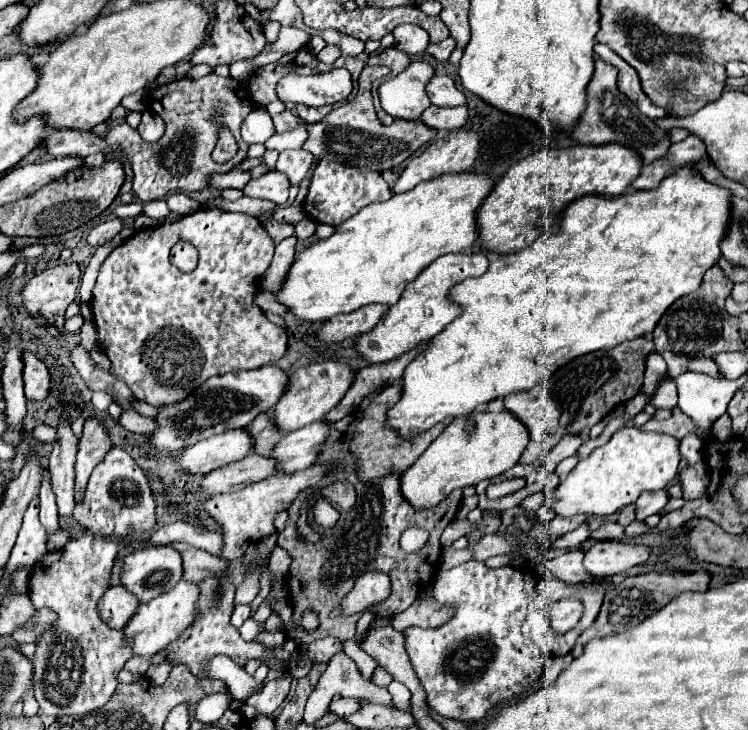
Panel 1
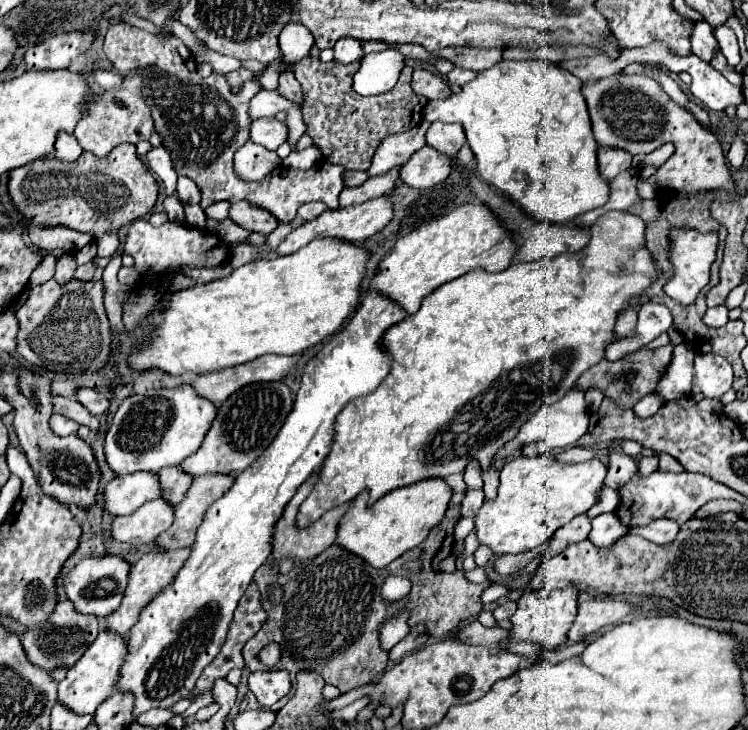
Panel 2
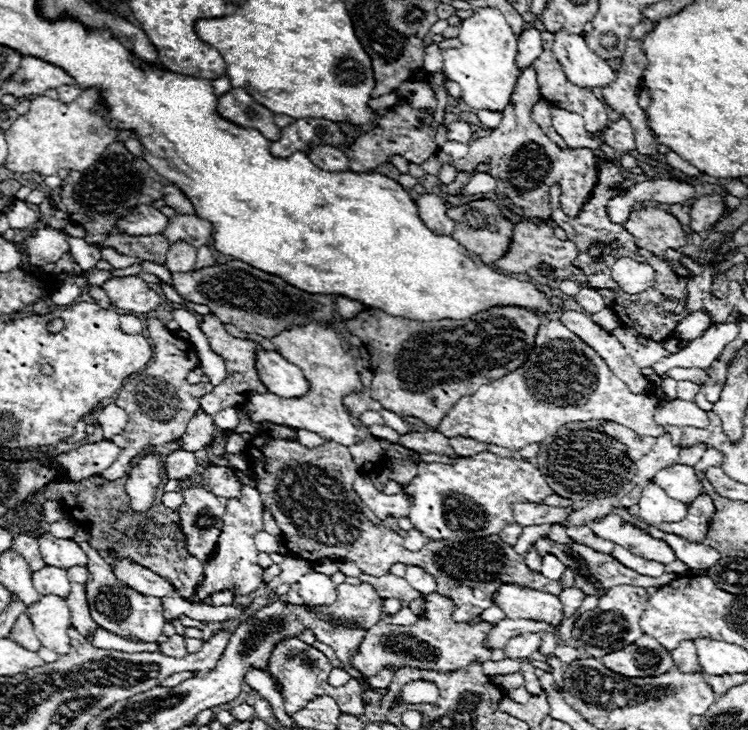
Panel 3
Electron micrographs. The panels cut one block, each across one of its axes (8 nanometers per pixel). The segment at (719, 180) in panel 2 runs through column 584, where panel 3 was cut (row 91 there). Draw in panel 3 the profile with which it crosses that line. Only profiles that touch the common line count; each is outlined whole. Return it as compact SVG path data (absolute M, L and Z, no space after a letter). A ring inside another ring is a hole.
M96 88L84 90L74 102L62 104L46 96L36 96L30 102L30 110L6 130L8 158L6 168L12 172L38 172L42 176L56 174L60 168L68 170L86 170L102 156L108 144L116 142L120 130L108 126L106 110L90 112L100 102ZM62 138L68 138L68 144L62 146Z

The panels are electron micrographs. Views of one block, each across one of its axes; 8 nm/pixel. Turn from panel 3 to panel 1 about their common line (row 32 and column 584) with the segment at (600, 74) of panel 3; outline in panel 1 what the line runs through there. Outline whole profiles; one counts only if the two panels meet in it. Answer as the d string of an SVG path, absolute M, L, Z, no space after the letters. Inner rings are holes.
M598 542L584 556L584 568L592 578L604 580L618 574L626 574L630 568L648 560L648 548L632 542Z

